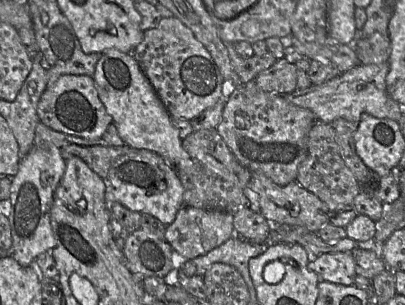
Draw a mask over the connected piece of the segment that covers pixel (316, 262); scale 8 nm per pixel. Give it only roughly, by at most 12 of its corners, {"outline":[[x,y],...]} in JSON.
{"outline":[[352,251],[312,256],[321,280],[354,285]]}

